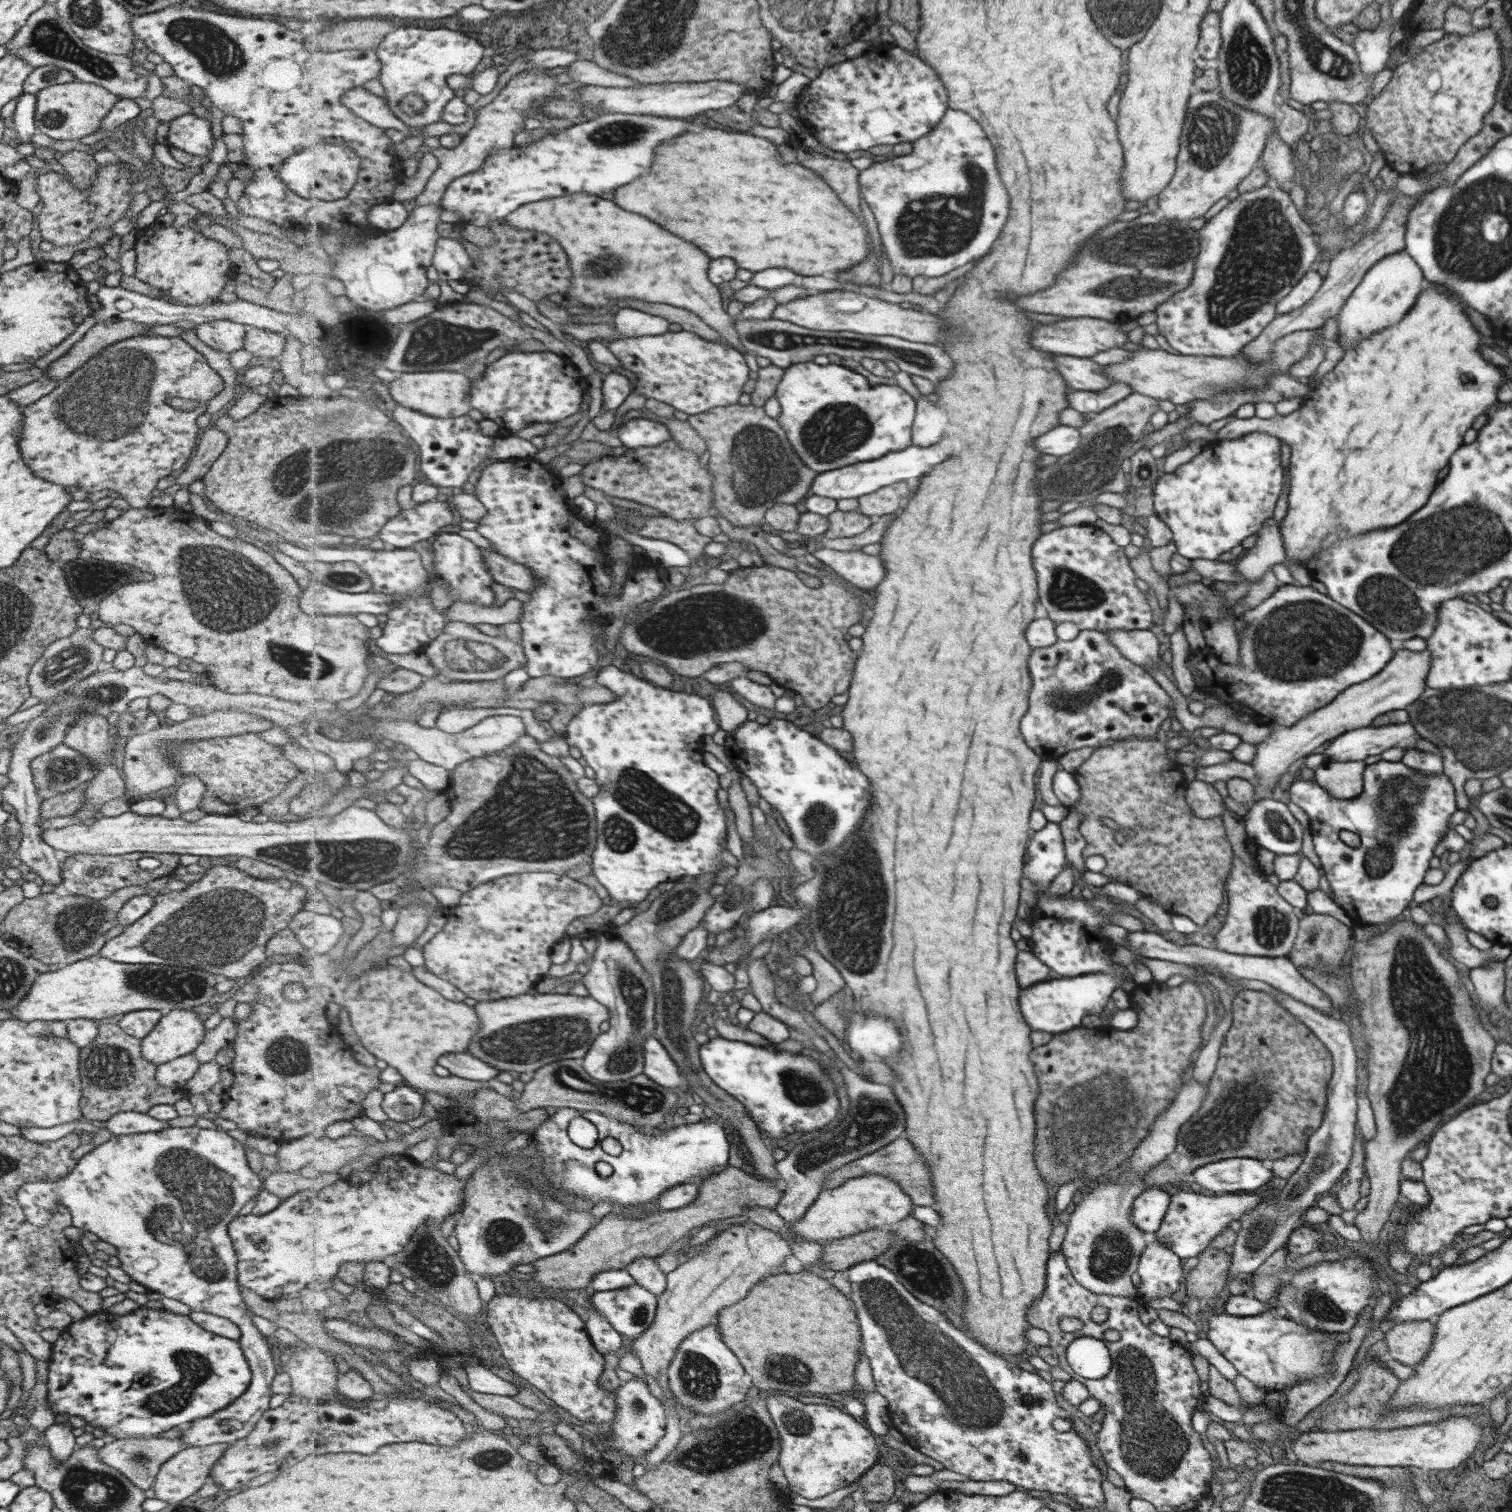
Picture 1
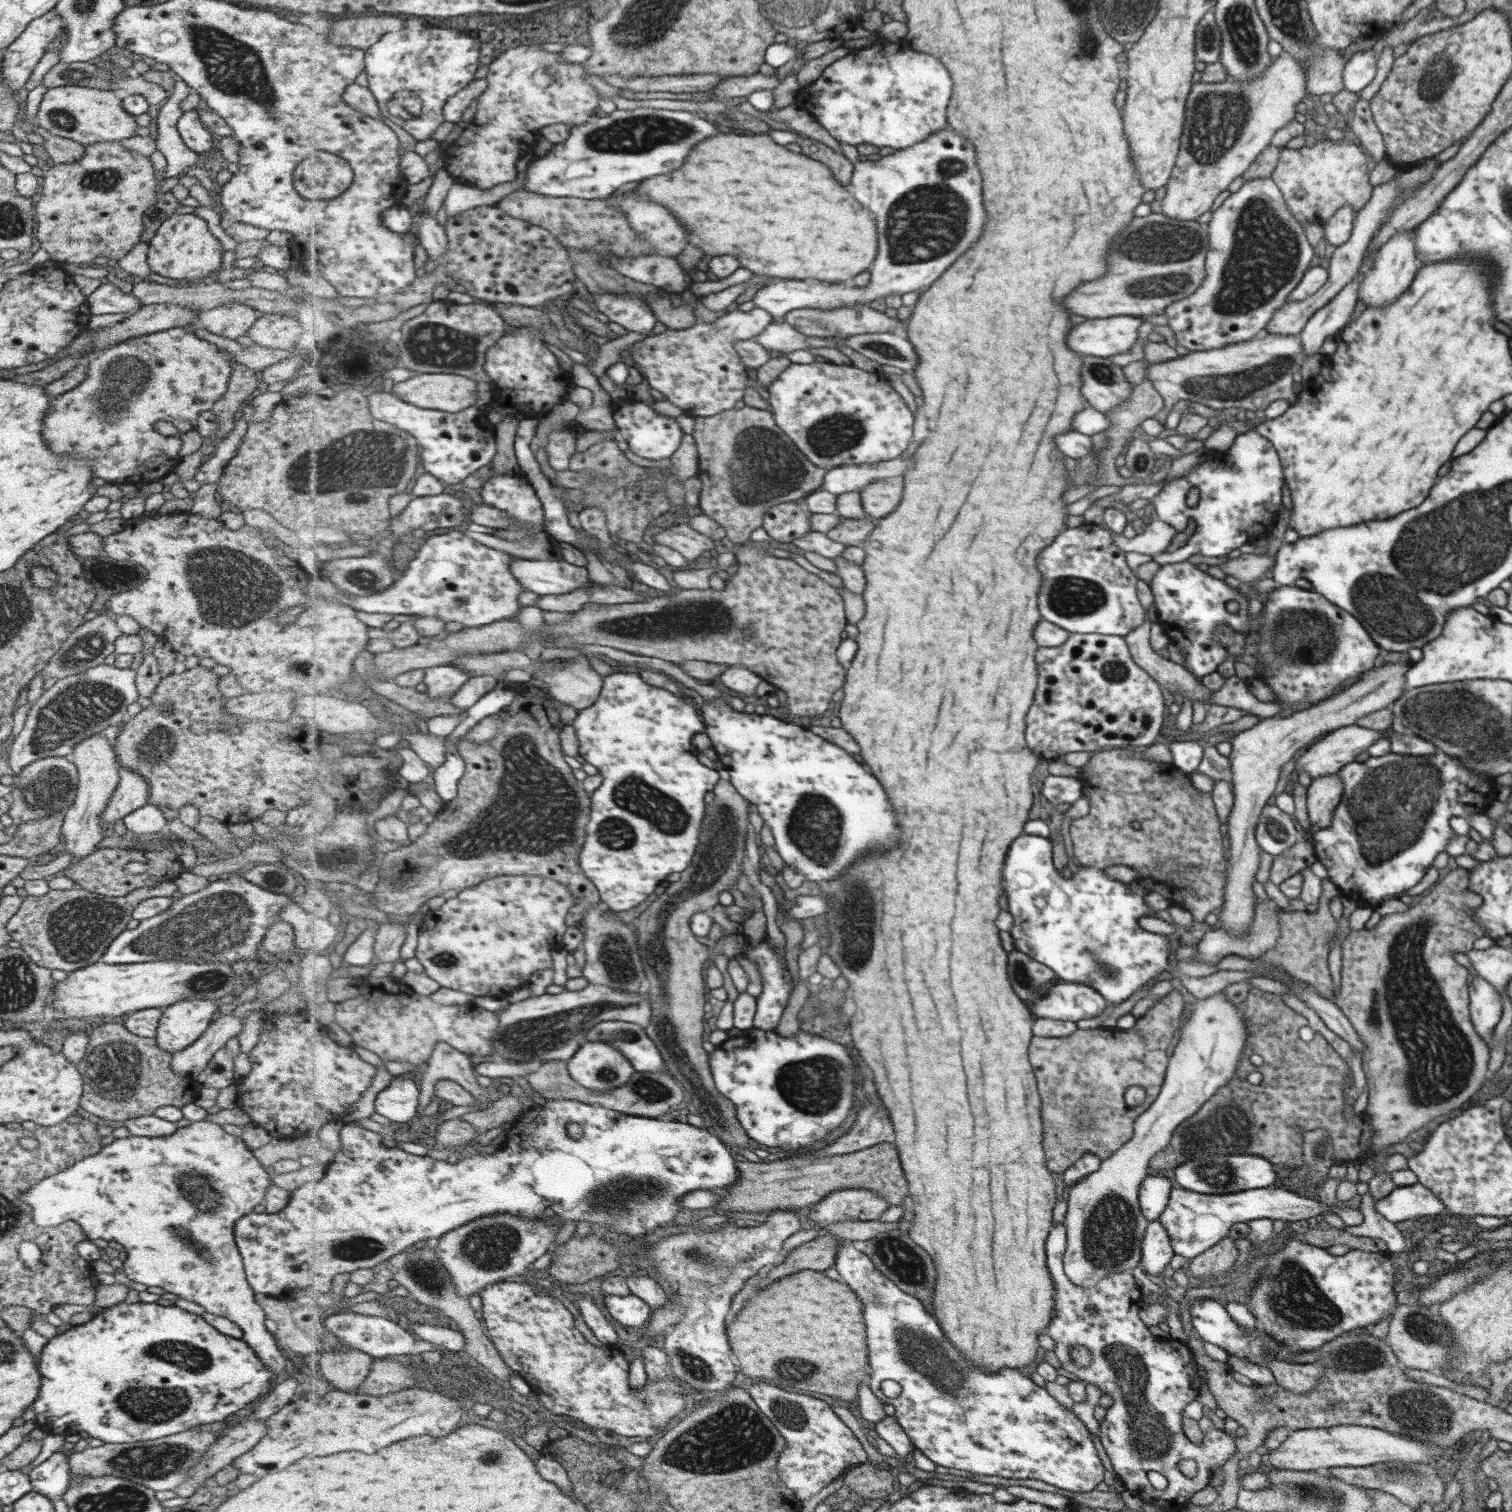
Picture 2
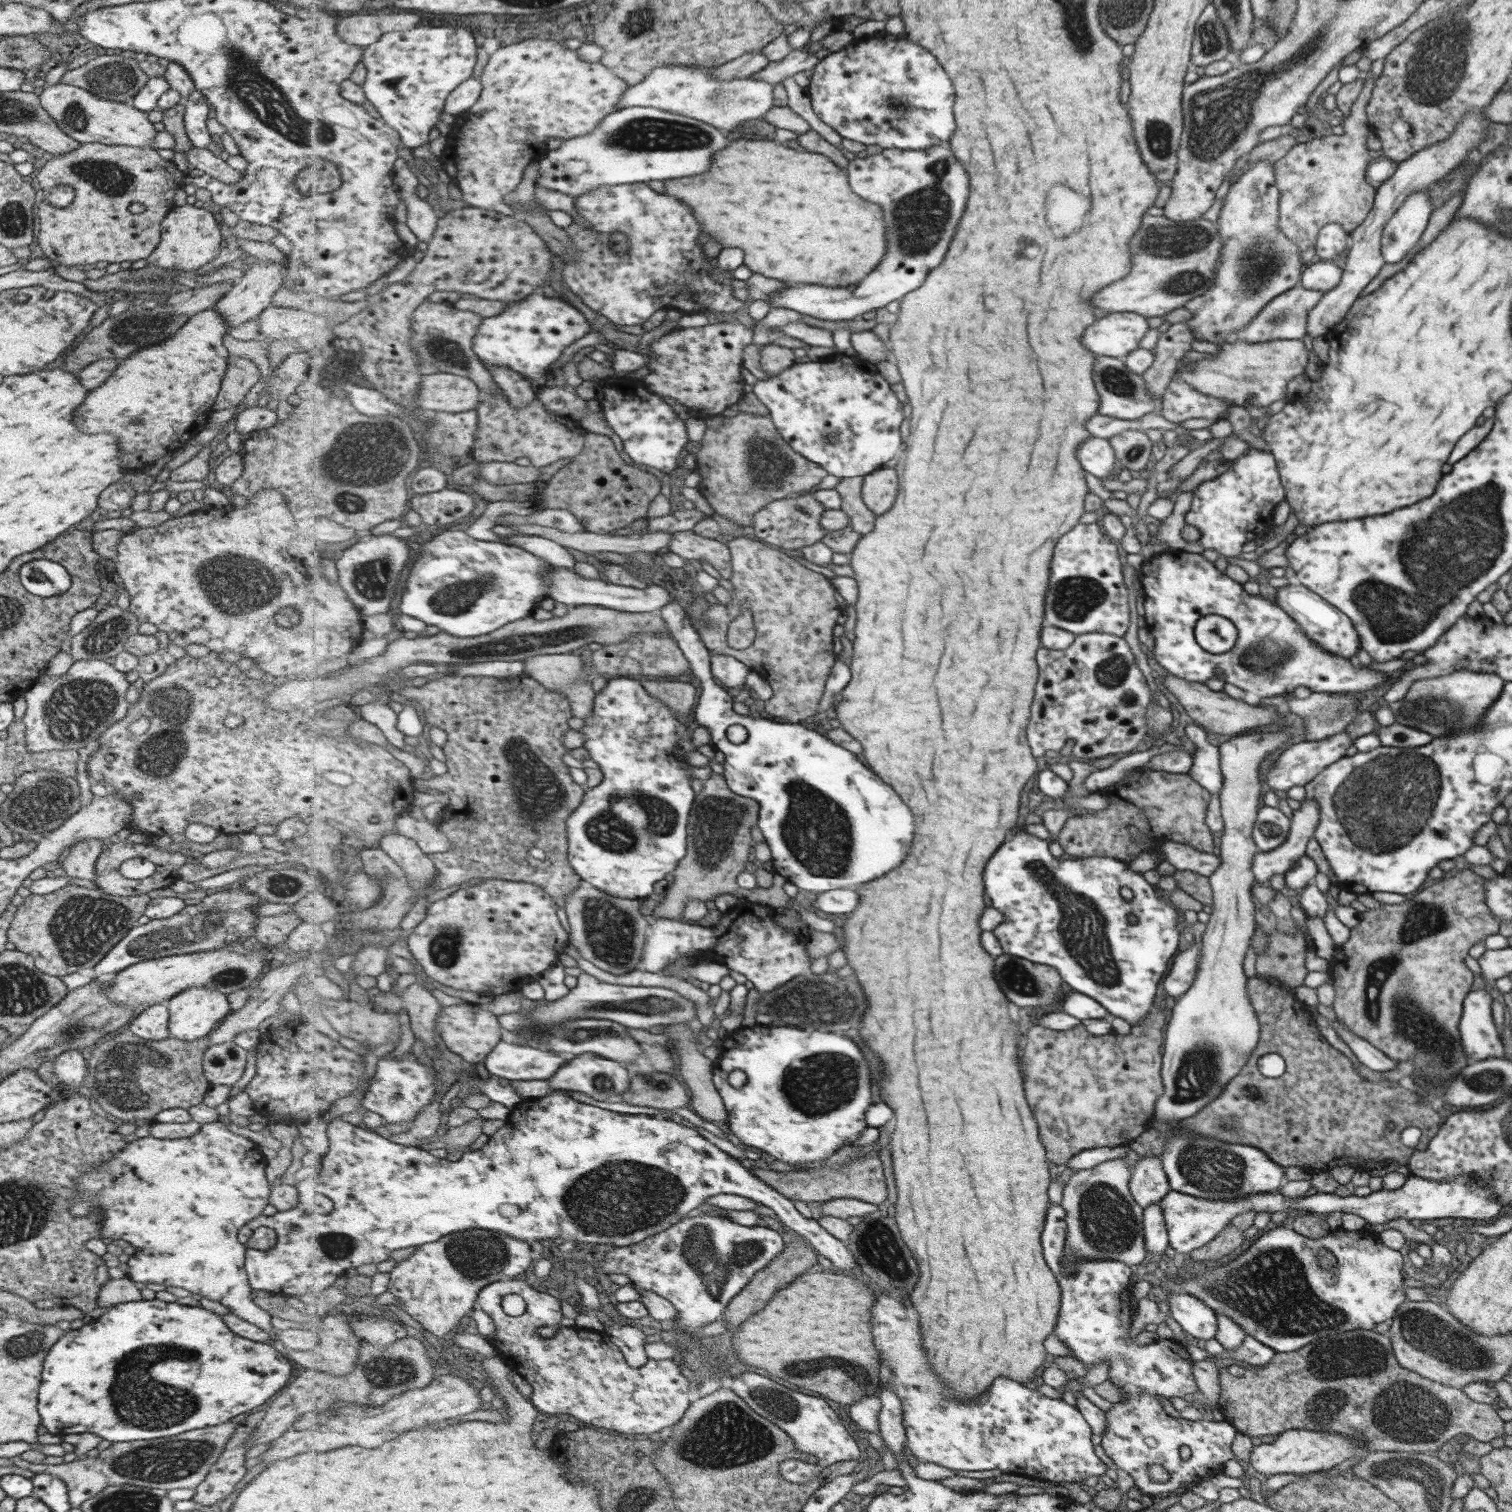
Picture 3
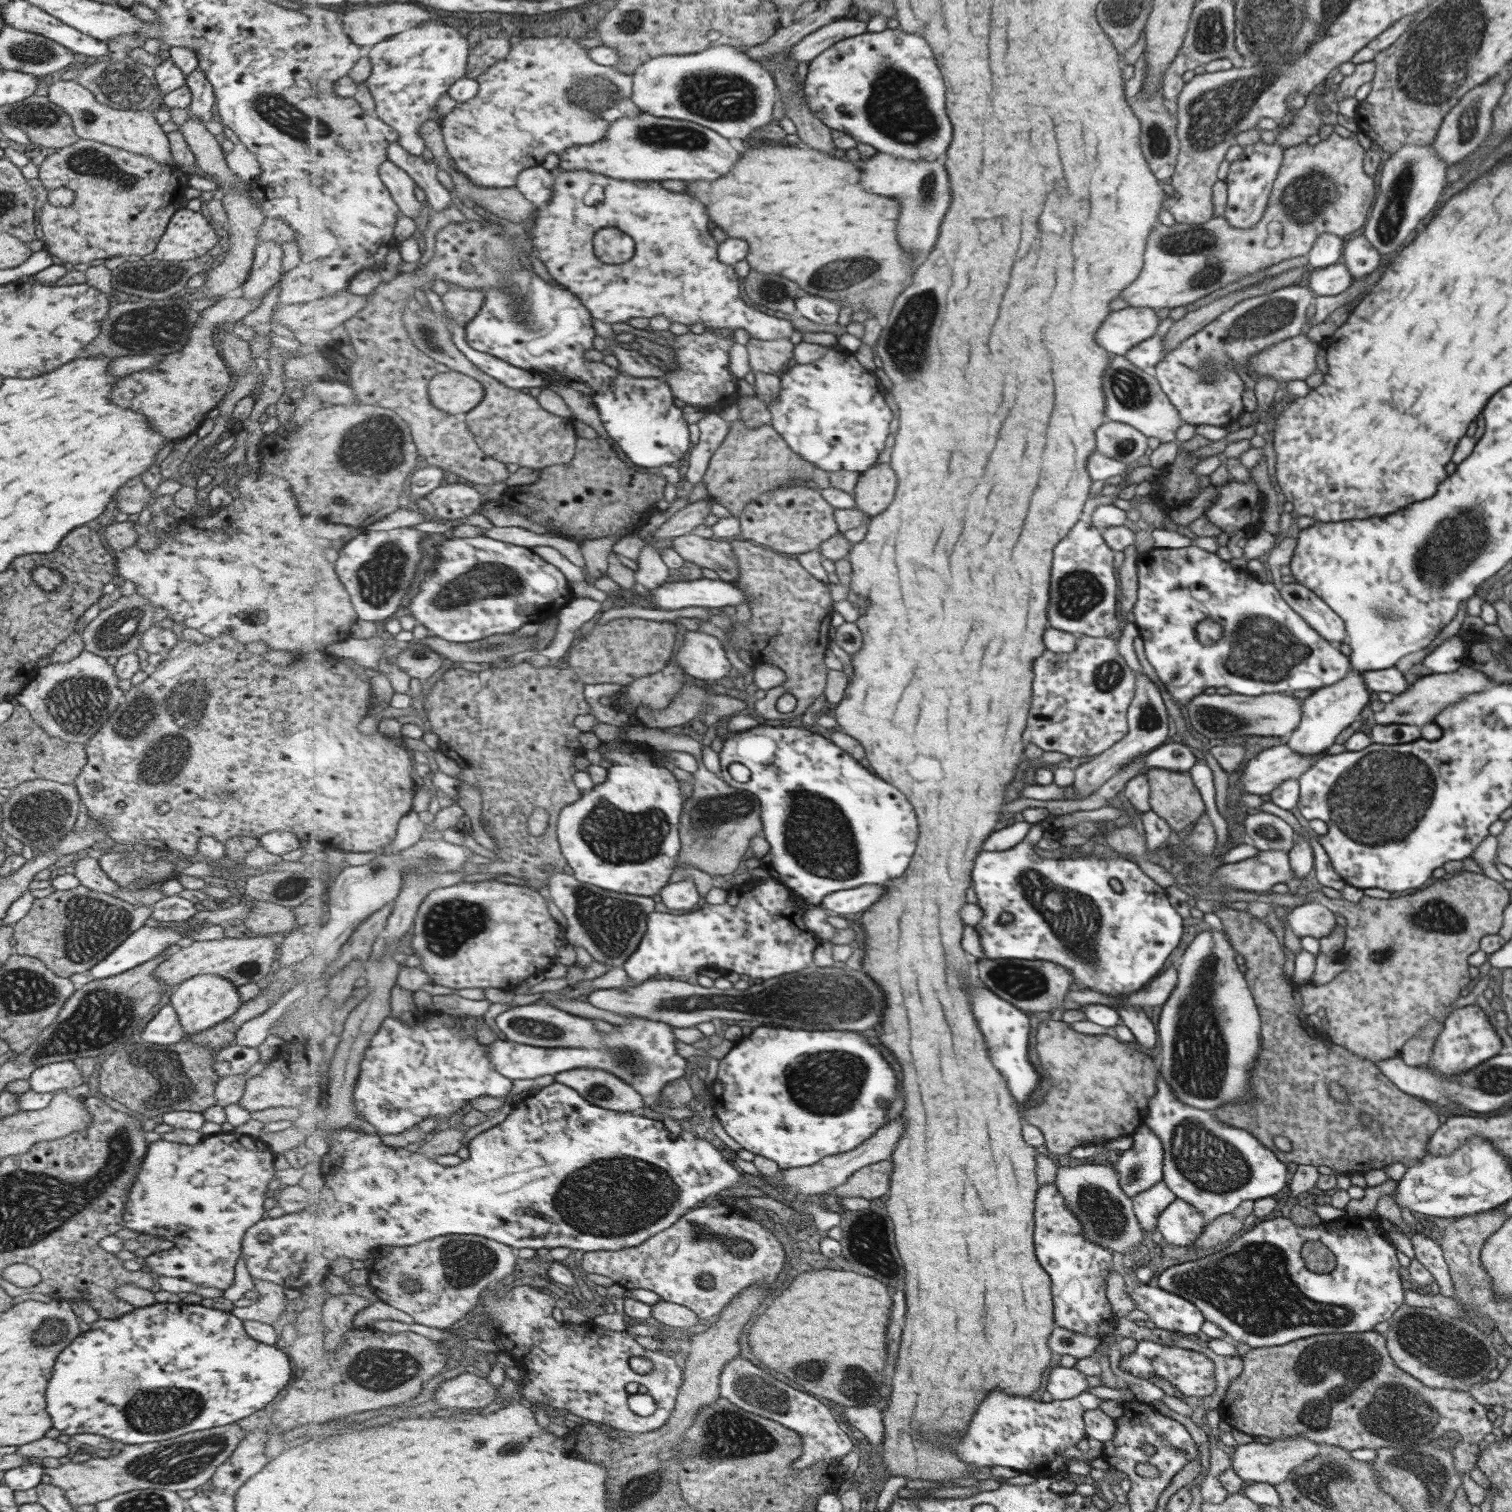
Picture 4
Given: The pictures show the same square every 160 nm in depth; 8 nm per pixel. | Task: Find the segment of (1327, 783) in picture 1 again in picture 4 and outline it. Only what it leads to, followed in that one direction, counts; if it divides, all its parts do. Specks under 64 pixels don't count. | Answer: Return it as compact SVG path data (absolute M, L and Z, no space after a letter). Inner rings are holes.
M1258 851L1253 857L1218 867L1214 879L1221 885L1243 892L1270 890L1275 884L1295 878L1289 863L1289 851Z

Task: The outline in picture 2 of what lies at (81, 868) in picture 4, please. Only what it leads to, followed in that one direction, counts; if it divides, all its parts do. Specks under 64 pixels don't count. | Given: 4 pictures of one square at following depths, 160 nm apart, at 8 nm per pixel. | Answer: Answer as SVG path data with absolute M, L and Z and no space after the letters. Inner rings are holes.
M96 733L89 739L73 746L70 759L77 766L78 783L75 798L72 802L72 809L65 812L65 818L61 828L63 851L72 853L75 863L85 856L92 854L97 844L104 838L104 829L100 822L100 815L104 813L104 808L108 806L110 797L114 794L119 777L119 760L113 741Z

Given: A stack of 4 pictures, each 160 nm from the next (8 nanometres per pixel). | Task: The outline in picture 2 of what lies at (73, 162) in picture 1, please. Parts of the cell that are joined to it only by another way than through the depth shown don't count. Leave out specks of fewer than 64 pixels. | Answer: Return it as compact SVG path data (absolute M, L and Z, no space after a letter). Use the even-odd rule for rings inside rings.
M38 124L32 126L34 126L32 133L39 134L46 139L44 146L55 164L72 164L85 155L85 145L63 137L56 137Z

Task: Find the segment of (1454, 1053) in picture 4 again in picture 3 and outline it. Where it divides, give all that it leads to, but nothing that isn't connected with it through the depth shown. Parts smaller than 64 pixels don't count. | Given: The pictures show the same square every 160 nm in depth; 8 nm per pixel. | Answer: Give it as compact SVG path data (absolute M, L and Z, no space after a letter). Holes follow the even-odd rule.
M1481 985L1465 1000L1460 1030L1462 1048L1468 1058L1504 1058L1504 1048L1492 1020L1492 996Z

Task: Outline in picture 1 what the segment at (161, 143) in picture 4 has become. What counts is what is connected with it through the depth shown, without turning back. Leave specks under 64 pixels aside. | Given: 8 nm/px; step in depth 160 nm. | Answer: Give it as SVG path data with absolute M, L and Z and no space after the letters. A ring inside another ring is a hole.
M68 82L48 86L36 93L36 129L55 140L79 140L85 136L102 132L102 120L116 104L118 98L98 84Z

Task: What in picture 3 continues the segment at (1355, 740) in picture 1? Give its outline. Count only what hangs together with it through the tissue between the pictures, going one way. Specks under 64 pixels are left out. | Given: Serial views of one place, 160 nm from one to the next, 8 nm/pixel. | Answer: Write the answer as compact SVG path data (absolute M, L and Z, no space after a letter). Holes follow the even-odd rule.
M1345 730L1338 735L1329 736L1328 739L1317 741L1303 741L1288 747L1280 754L1276 765L1270 769L1266 776L1266 784L1274 790L1286 790L1292 786L1305 786L1312 779L1316 779L1321 771L1346 756L1346 750L1353 745L1353 738Z

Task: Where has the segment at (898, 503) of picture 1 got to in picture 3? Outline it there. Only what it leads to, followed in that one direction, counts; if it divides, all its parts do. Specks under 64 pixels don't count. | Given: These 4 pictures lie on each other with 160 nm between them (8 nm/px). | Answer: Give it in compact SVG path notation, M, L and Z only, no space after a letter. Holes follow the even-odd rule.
M892 464L865 477L863 497L866 504L877 515L890 512L900 494L900 477L896 465Z

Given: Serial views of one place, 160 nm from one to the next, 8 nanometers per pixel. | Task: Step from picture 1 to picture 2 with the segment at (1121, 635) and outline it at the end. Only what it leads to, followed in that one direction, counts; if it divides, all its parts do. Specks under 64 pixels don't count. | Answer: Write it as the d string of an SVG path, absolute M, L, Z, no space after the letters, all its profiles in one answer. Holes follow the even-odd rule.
M1149 620L1146 622L1146 624L1137 627L1136 630L1126 635L1133 661L1145 669L1150 677L1168 688L1178 699L1190 697L1192 702L1202 700L1208 707L1210 705L1208 699L1213 692L1198 683L1196 678L1190 672L1186 672L1180 664L1174 663L1170 659L1164 659L1152 649L1150 645L1152 622Z

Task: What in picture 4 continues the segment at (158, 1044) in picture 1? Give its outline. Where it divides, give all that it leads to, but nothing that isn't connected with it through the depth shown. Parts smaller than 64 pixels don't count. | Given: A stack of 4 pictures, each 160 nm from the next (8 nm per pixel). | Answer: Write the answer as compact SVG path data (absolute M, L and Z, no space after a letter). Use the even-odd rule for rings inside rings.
M202 974L181 982L170 996L170 1004L174 1007L178 1021L186 1033L186 1037L213 1028L224 1020L230 1019L242 1004L238 994L238 986L224 976Z

